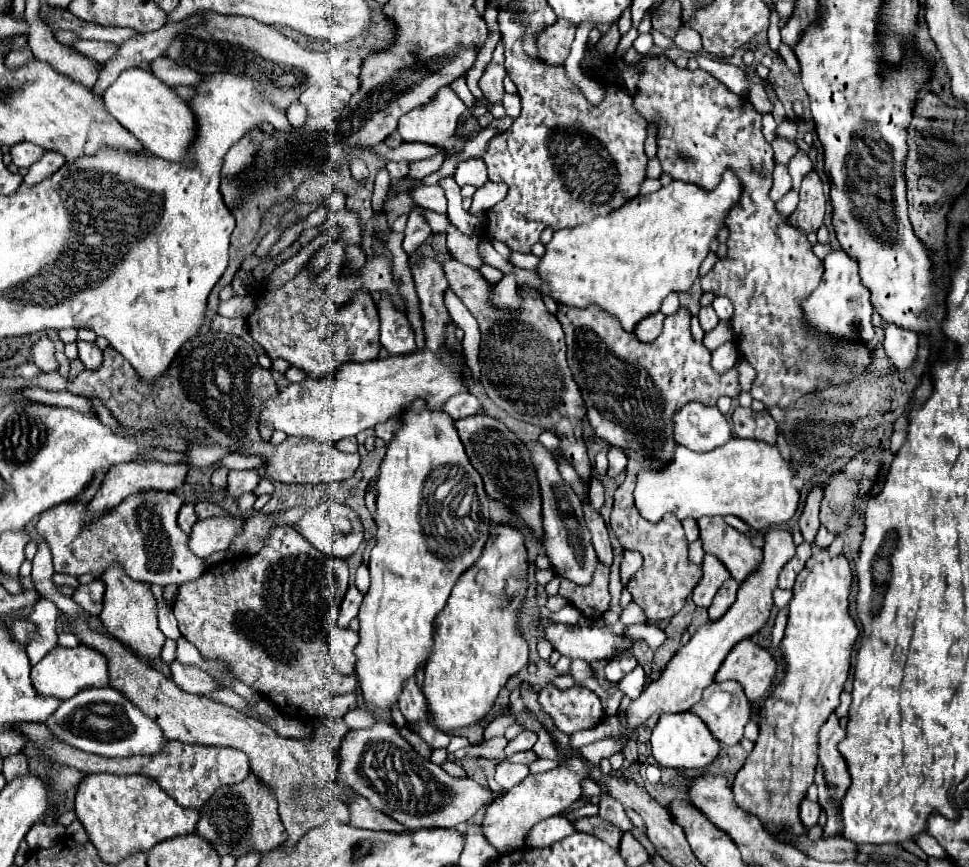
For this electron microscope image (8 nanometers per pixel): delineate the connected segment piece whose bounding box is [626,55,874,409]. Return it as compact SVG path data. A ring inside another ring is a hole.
M642 55L638 61L626 63L626 67L640 69L638 87L634 93L634 109L650 125L658 127L658 159L662 163L664 173L668 173L674 179L692 181L704 189L714 189L720 183L720 177L726 167L732 167L738 173L738 177L742 177L744 195L726 217L726 227L730 229L728 257L720 259L714 265L714 269L702 277L702 291L726 295L734 305L734 317L730 323L734 329L738 351L756 369L756 379L752 383L750 395L754 399L764 401L768 409L786 409L802 395L814 393L820 383L840 387L852 381L854 377L866 373L870 369L870 363L874 361L874 353L868 349L868 345L862 345L854 339L818 335L804 323L802 301L806 301L822 281L824 267L822 261L814 255L806 235L788 225L786 217L782 217L776 211L774 203L768 197L768 191L772 187L774 155L770 143L762 135L762 115L752 107L752 103L746 97L732 93L710 73L702 69L680 69L666 55Z

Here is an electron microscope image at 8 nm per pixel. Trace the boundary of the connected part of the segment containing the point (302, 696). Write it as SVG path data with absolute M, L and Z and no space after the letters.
M276 527L274 531L270 531L270 535L266 537L264 545L266 547L262 547L260 553L256 553L256 555L248 555L248 557L240 557L240 561L226 561L222 565L208 567L196 581L188 581L188 583L180 585L176 601L174 601L174 615L176 615L178 629L180 629L182 637L186 637L192 645L196 645L198 651L206 659L218 657L218 659L228 661L232 665L236 677L242 683L246 683L254 691L258 691L264 697L268 697L282 713L286 713L286 715L298 715L298 717L308 719L308 717L314 715L314 711L318 709L318 705L322 701L326 701L326 699L330 699L332 695L338 695L338 693L352 693L358 687L356 675L344 675L344 673L340 673L334 667L332 659L330 659L330 635L332 635L334 625L336 625L336 617L338 617L338 611L340 611L342 597L346 595L346 589L348 589L348 565L342 559L326 557L324 553L320 553L318 549L314 549L306 539L302 539L296 529L288 529L288 527Z

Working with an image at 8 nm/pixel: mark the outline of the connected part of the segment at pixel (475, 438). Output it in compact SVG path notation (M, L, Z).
M480 413L480 415L458 419L456 429L458 429L458 435L466 447L466 453L470 457L474 469L484 479L484 487L486 487L486 493L490 499L500 501L514 515L520 515L522 503L526 503L524 499L542 499L530 449L502 421L498 421L486 413Z

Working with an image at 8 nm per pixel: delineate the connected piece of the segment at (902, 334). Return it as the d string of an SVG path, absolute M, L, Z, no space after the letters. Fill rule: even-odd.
M884 325L884 351L898 371L906 371L914 365L918 355L918 335L896 325Z

